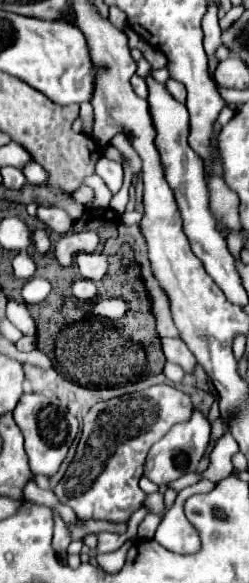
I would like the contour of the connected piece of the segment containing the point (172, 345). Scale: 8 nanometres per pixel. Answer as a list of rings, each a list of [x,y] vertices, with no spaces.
[[[162,339],[162,349],[164,349],[164,355],[170,363],[180,365],[186,373],[194,371],[196,359],[182,339]]]

